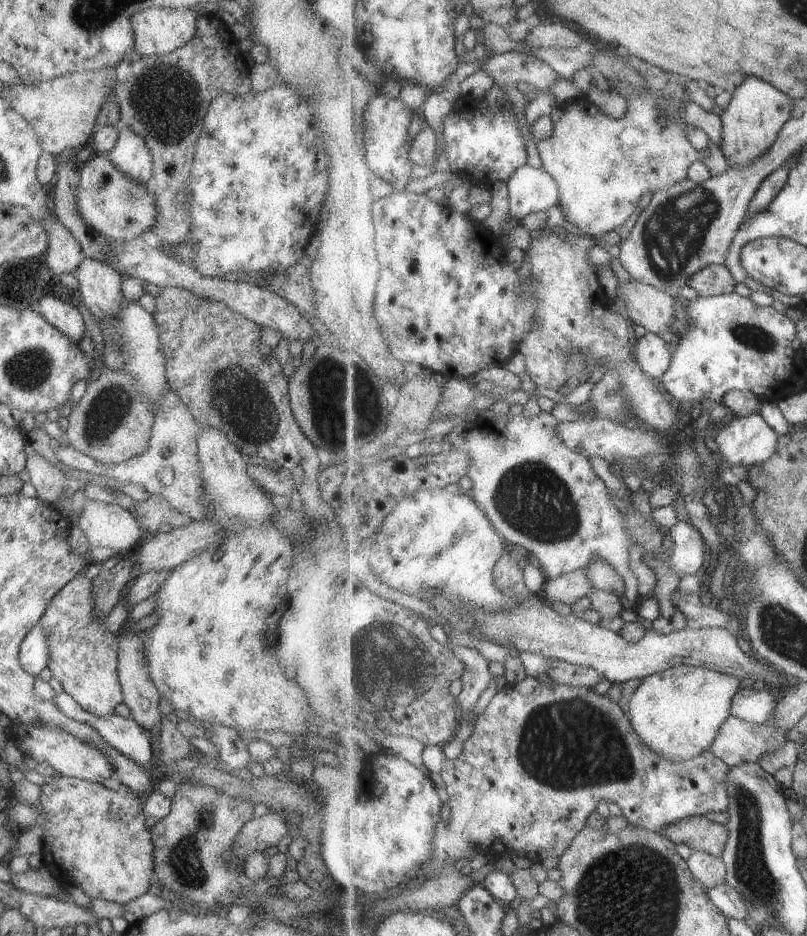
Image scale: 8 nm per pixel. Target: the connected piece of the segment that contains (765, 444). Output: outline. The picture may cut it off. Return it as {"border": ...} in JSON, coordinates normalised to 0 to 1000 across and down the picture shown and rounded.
{"border":[[[943,441],[934,444],[912,444],[897,455],[887,473],[903,499],[912,496],[934,498],[954,491],[964,483],[968,466]]]}

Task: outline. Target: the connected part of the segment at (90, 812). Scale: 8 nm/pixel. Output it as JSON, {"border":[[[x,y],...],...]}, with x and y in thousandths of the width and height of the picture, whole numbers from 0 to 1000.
{"border":[[[71,827],[67,831],[59,835],[52,838],[50,841],[50,848],[45,860],[48,862],[48,866],[52,872],[48,876],[55,882],[55,925],[62,931],[72,942],[77,942],[84,947],[95,947],[102,949],[105,955],[110,959],[129,959],[129,962],[136,962],[136,964],[146,964],[146,966],[155,967],[157,964],[176,957],[183,949],[186,949],[186,941],[191,929],[191,900],[188,897],[188,887],[181,884],[181,870],[178,870],[178,863],[176,863],[176,857],[173,857],[172,850],[165,849],[160,845],[143,845],[134,843],[126,837],[118,837],[107,832],[99,832],[87,829],[77,829]]]}

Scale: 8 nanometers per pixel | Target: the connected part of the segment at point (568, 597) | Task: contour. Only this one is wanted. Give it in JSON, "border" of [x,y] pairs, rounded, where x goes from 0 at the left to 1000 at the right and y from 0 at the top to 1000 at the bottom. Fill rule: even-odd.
{"border":[[[721,607],[691,618],[679,618],[675,638],[680,644],[699,643],[709,647],[724,637],[730,637],[735,626],[729,607]]]}

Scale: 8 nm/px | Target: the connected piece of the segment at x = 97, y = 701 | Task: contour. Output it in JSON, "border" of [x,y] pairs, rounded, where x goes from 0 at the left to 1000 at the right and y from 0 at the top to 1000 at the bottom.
{"border":[[[104,610],[89,618],[59,645],[47,668],[52,668],[59,679],[59,704],[57,713],[64,718],[78,733],[79,739],[97,749],[110,762],[116,765],[139,765],[141,756],[152,750],[152,741],[146,722],[146,697],[149,674],[136,675],[133,672],[133,660],[124,660],[116,654],[116,639],[114,639],[114,618],[108,616]]]}

